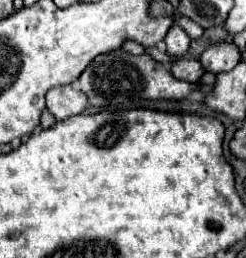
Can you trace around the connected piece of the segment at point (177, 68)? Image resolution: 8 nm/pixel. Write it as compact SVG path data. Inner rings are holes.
M180 58L174 62L172 66L172 74L178 80L186 80L186 82L198 82L204 76L204 66L198 60L190 60L190 58Z

